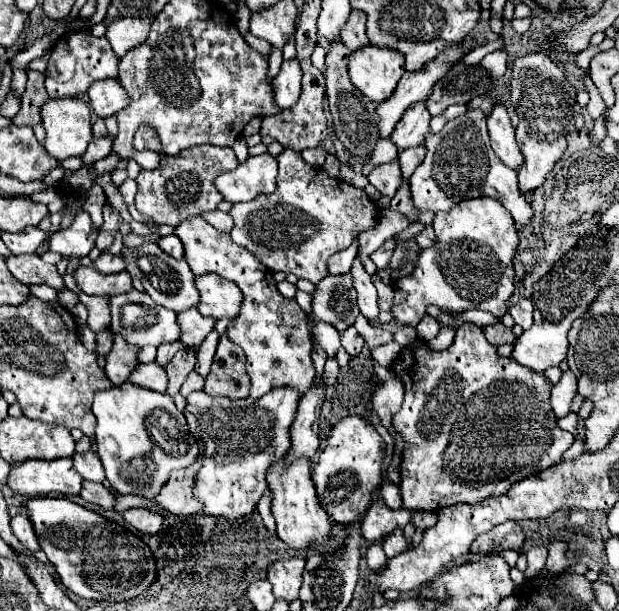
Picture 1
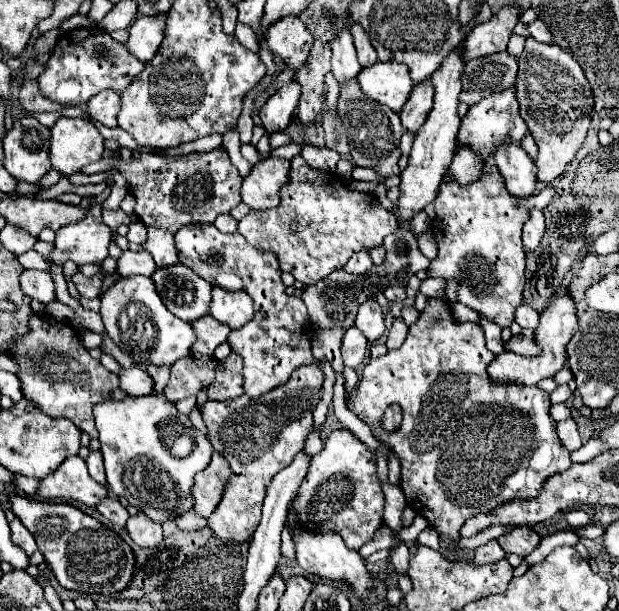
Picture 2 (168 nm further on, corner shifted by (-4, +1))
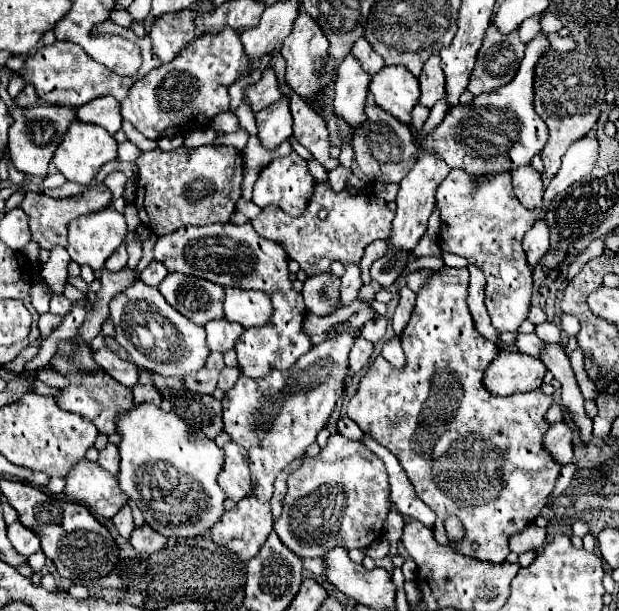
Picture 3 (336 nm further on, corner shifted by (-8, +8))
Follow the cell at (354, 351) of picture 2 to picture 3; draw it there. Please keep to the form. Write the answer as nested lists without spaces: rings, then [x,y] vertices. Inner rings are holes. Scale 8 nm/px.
[[[361,335],[355,339],[355,345],[351,349],[351,355],[349,355],[349,367],[359,373],[371,359],[371,353],[373,353],[373,343],[365,341]]]

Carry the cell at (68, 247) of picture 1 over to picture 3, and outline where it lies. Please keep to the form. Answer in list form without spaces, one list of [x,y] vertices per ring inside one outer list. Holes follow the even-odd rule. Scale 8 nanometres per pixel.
[[[107,207],[107,209],[95,211],[91,215],[77,217],[69,225],[69,255],[79,265],[89,265],[91,269],[103,269],[105,261],[125,241],[127,233],[129,231],[127,231],[125,217],[119,211],[115,211],[115,207]]]

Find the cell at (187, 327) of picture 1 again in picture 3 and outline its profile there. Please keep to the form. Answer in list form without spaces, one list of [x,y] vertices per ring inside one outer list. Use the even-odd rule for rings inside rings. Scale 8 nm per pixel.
[[[227,319],[209,321],[205,325],[205,329],[207,329],[207,345],[209,345],[209,349],[211,351],[219,351],[219,353],[225,353],[225,351],[233,349],[235,341],[245,331],[241,325],[229,323]]]

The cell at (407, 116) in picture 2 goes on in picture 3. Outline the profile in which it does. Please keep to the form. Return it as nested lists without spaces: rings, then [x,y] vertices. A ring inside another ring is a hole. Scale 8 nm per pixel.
[[[439,55],[427,59],[427,65],[419,75],[419,83],[421,83],[419,103],[425,107],[433,107],[445,95],[445,73],[441,69]]]

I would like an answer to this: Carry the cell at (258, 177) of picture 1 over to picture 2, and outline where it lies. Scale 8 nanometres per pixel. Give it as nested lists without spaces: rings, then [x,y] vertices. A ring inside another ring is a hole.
[[[265,158],[251,168],[241,184],[241,200],[255,210],[279,204],[279,188],[289,178],[289,160]]]

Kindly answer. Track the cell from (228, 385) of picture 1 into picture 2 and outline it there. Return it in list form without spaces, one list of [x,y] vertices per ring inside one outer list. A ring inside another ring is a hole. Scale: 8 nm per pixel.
[[[231,352],[227,360],[219,362],[215,370],[215,384],[209,388],[211,400],[229,400],[245,394],[243,392],[243,358],[237,352]]]

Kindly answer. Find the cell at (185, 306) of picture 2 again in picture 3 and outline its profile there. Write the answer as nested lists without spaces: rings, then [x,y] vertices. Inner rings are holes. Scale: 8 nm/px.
[[[169,273],[159,285],[165,301],[197,325],[213,319],[223,319],[223,293],[221,285],[205,279],[195,279],[183,273]]]

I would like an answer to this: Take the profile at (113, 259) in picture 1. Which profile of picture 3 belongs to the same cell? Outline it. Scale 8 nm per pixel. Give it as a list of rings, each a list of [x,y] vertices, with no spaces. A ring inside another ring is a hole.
[[[215,223],[203,227],[183,227],[167,237],[159,237],[155,243],[155,261],[163,263],[169,273],[185,273],[207,279],[221,287],[239,289],[259,289],[265,291],[273,301],[273,317],[263,327],[245,329],[239,337],[235,351],[239,357],[239,367],[243,375],[265,377],[271,369],[289,369],[301,355],[305,355],[313,345],[303,333],[305,303],[299,291],[293,289],[287,269],[287,253],[275,241],[257,235],[251,223]]]

